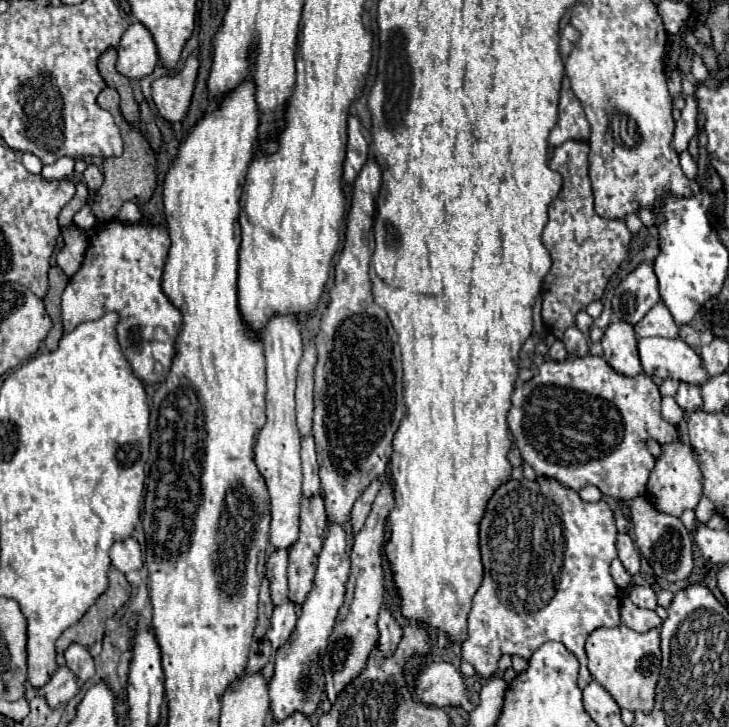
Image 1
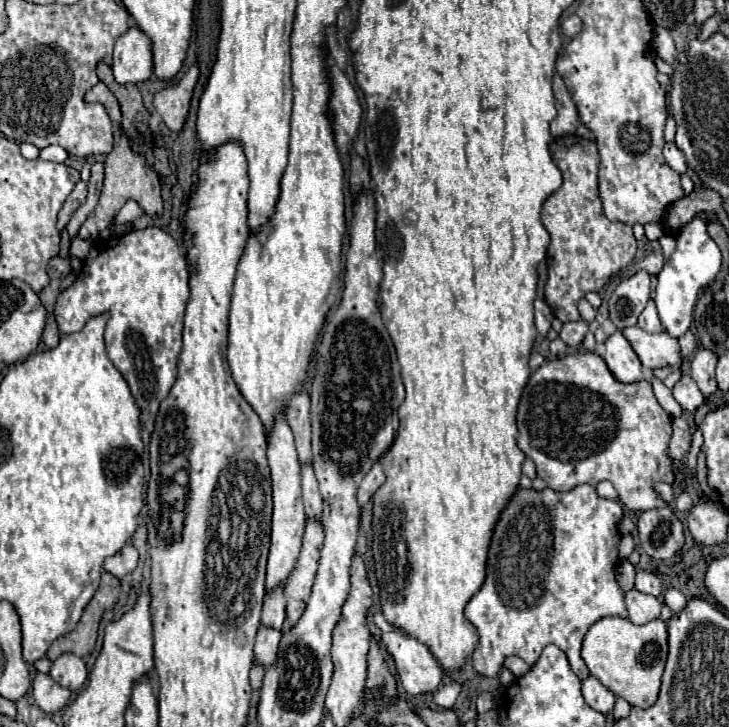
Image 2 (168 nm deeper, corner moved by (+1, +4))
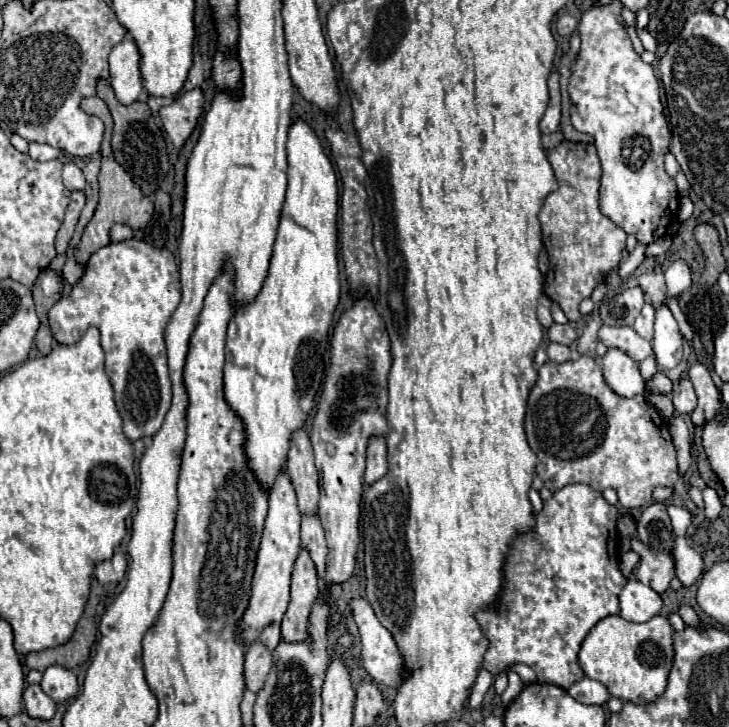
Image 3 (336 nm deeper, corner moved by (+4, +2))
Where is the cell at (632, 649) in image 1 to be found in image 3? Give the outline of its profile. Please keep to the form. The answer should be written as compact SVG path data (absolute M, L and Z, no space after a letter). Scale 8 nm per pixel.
M621 615L601 619L583 639L579 651L579 665L583 673L607 687L607 691L637 705L645 705L663 695L669 667L673 663L673 629L661 615L645 623L625 621Z

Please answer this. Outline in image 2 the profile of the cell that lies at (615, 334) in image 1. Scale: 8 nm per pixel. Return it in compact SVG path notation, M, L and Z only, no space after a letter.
M620 331L606 339L604 361L620 383L636 383L644 379L640 359Z

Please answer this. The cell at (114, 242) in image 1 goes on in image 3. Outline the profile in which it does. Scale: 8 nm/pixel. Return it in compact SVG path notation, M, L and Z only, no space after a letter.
M127 239L121 243L109 243L95 251L87 261L87 273L73 285L69 297L59 299L57 305L49 309L49 327L53 337L59 343L75 343L89 327L97 327L101 331L101 347L105 351L107 375L115 389L115 401L119 413L123 417L123 431L129 441L155 435L165 415L171 407L171 379L167 369L167 347L165 347L165 329L181 301L181 285L179 285L179 267L169 249L157 249L147 241Z

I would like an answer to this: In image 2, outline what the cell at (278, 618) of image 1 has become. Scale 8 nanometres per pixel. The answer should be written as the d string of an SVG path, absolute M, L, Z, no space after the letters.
M260 627L256 635L256 645L254 645L254 663L268 669L268 665L276 661L280 637L282 637L280 631L270 629L270 627Z

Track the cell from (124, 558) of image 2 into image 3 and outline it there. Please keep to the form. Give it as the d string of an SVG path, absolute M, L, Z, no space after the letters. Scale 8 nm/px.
M117 551L109 561L103 561L95 567L93 575L103 583L117 583L125 577L125 571L127 571L127 557L123 551Z

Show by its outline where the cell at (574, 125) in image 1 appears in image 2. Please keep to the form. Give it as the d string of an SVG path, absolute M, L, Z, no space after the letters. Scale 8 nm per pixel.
M554 73L554 97L556 97L556 109L558 115L554 117L554 121L550 123L550 133L552 137L562 137L562 135L574 135L576 133L576 125L578 125L578 113L576 113L576 105L562 81L562 77L558 73Z

